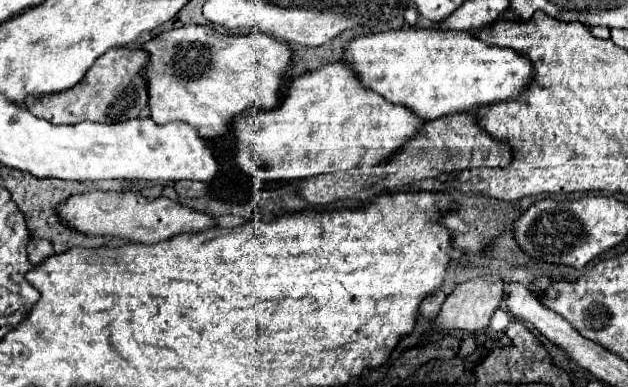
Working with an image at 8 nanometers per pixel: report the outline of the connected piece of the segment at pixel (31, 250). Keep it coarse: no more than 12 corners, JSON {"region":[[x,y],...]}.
{"region":[[30,239],[26,251],[32,265],[54,255],[50,241]]}

